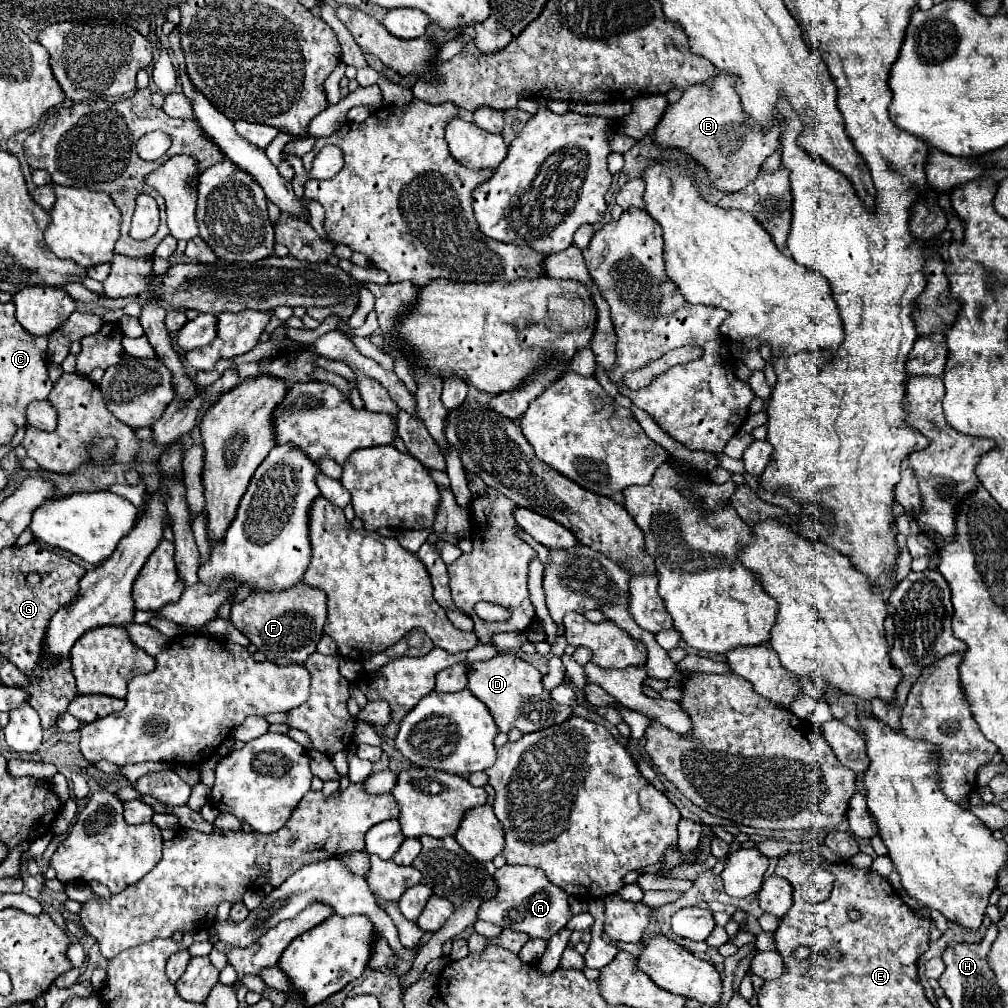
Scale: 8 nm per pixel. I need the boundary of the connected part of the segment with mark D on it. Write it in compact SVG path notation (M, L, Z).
M500 651L496 657L480 663L468 663L468 689L476 695L494 717L498 729L508 733L512 727L520 729L522 733L532 733L556 725L572 715L572 707L558 705L552 701L550 693L542 687L540 671L530 665L528 661L520 659L516 653Z

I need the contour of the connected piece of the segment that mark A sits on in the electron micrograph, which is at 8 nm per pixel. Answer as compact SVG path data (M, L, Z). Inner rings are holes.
M504 865L494 873L494 879L500 891L492 899L482 903L478 919L494 923L498 927L508 927L512 931L522 931L530 937L540 937L540 939L550 939L568 923L568 919L572 919L566 891L552 885L544 875L544 871L536 867Z

